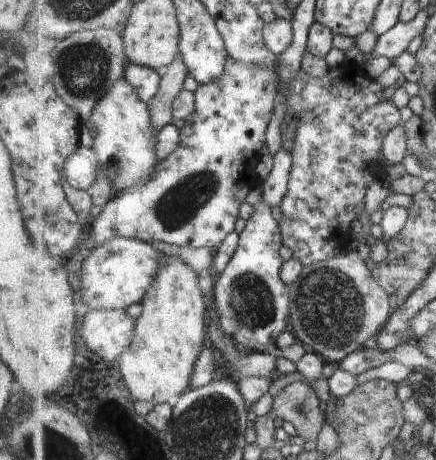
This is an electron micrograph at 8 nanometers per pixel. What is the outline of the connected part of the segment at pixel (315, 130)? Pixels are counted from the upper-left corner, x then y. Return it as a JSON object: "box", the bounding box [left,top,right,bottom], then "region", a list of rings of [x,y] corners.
{"box":[280,62,403,265],"region":[[[345,62],[337,69],[331,69],[330,74],[326,78],[314,78],[310,76],[308,72],[300,70],[300,74],[296,76],[296,80],[291,84],[291,94],[288,96],[288,110],[291,110],[294,116],[298,116],[300,121],[298,122],[297,136],[295,140],[295,147],[291,154],[293,157],[293,170],[290,180],[288,195],[284,198],[281,205],[281,211],[284,216],[280,220],[280,224],[283,229],[284,245],[293,251],[293,258],[298,258],[304,262],[304,265],[314,265],[326,260],[334,260],[339,255],[342,255],[342,250],[346,250],[350,247],[350,242],[346,238],[350,238],[350,230],[352,230],[352,224],[354,220],[361,218],[362,214],[366,214],[367,203],[366,198],[368,190],[370,188],[370,182],[372,182],[372,164],[376,158],[382,156],[382,144],[385,144],[385,140],[388,134],[392,132],[396,126],[403,123],[402,114],[400,114],[400,108],[394,104],[394,100],[386,100],[384,98],[384,92],[386,92],[384,86],[380,84],[380,80],[376,78],[370,78],[368,74],[368,68],[366,65],[358,65],[350,62]]]}

